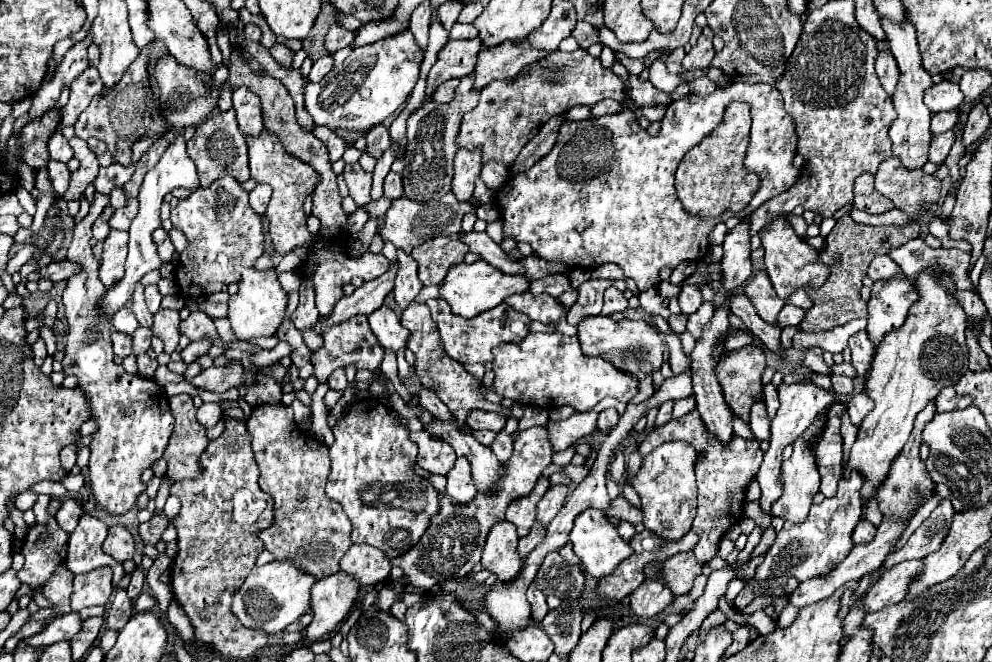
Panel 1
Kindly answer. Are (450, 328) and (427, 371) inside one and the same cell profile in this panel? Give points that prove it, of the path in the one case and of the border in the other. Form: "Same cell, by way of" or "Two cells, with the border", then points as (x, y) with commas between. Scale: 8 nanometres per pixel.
Two cells, with the border (426, 304), (431, 311), (433, 320), (437, 323), (445, 352), (453, 360), (457, 360), (457, 362), (464, 365)

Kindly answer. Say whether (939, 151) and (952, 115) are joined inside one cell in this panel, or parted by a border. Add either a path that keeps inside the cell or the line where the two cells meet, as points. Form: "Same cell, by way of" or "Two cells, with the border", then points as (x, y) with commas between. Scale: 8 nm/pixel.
Two cells, with the border (933, 134), (952, 131)

